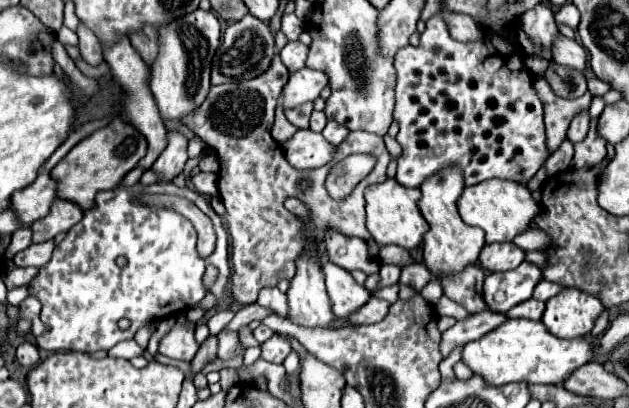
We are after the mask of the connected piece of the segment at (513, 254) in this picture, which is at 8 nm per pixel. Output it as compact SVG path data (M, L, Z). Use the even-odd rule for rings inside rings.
M490 243L482 247L478 261L486 271L510 271L524 261L524 255L526 253L514 243Z

